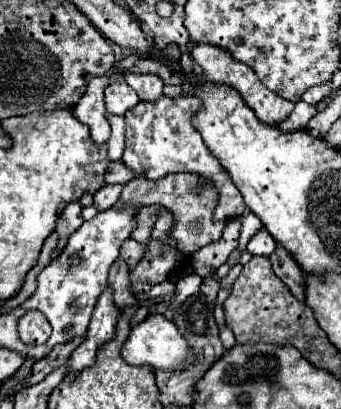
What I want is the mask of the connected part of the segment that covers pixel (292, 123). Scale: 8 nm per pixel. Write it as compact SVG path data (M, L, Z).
M298 102L294 112L280 124L280 128L282 130L300 130L302 128L304 130L306 124L310 122L310 118L316 116L316 114L318 114L318 110L314 106L306 104L306 102Z

